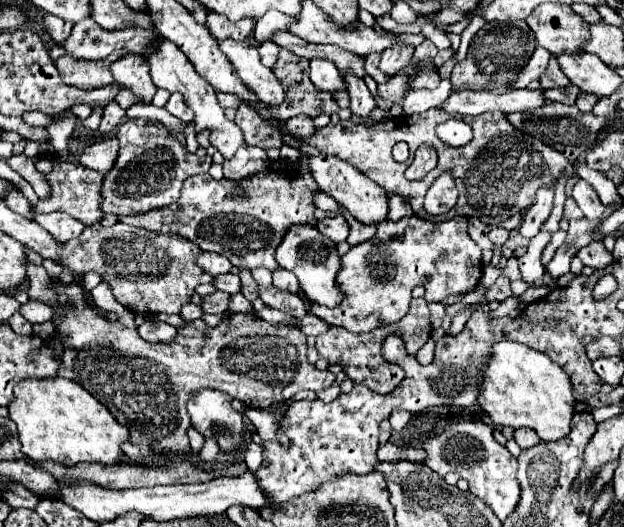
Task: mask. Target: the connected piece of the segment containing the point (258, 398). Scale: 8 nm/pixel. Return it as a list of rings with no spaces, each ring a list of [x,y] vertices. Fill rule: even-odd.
[[[54,280],[52,288],[58,302],[58,308],[54,308],[52,314],[52,324],[64,336],[64,354],[58,376],[78,382],[96,400],[100,400],[122,426],[130,430],[130,440],[122,444],[122,452],[130,462],[144,464],[146,460],[160,462],[188,456],[190,444],[186,430],[190,428],[190,418],[186,414],[186,402],[192,394],[204,388],[224,390],[250,408],[270,408],[274,402],[290,400],[298,390],[316,392],[334,384],[334,374],[330,370],[318,370],[308,362],[306,336],[288,322],[274,324],[264,322],[256,314],[230,314],[224,316],[216,328],[208,328],[202,320],[194,320],[178,330],[172,344],[158,344],[142,340],[136,328],[106,320],[104,314],[92,308],[86,290],[80,284],[66,286]]]

